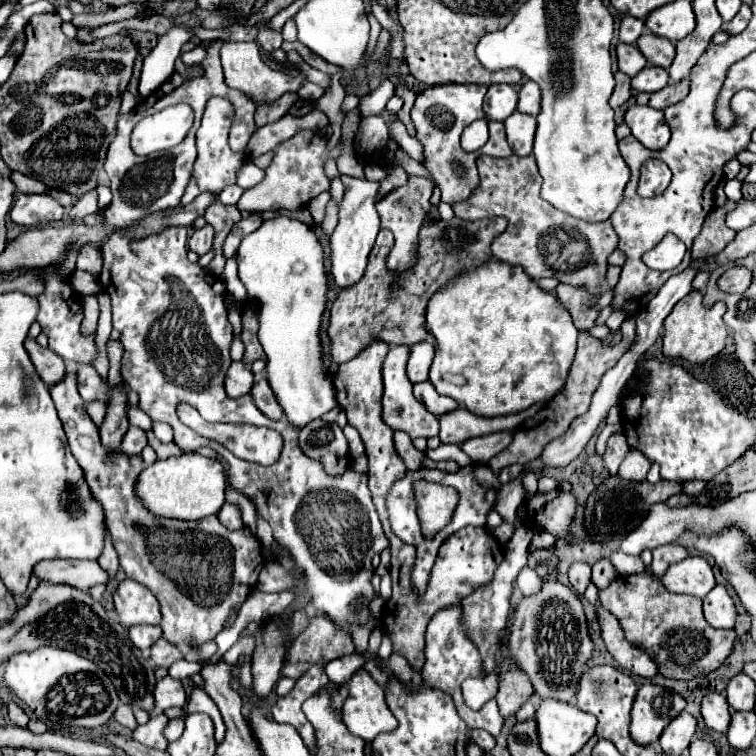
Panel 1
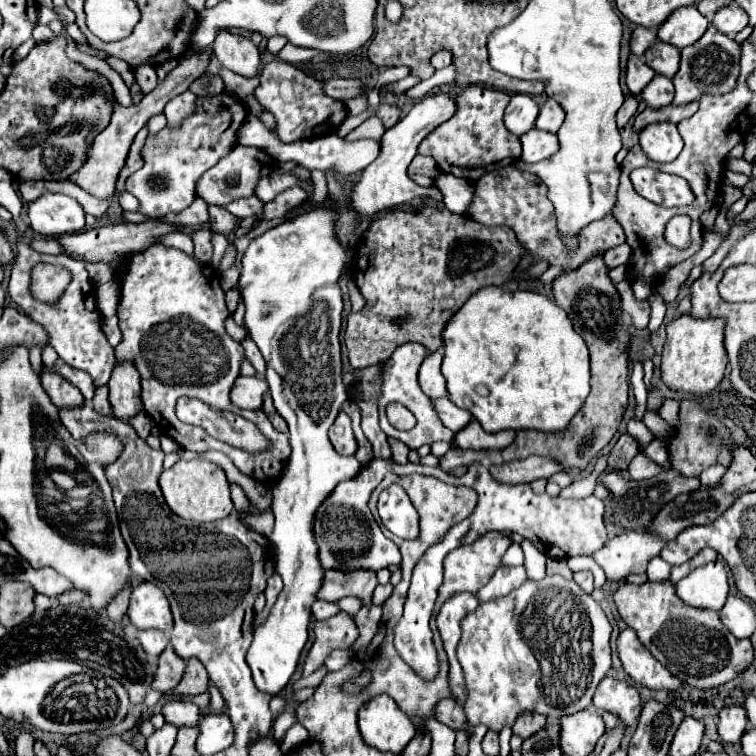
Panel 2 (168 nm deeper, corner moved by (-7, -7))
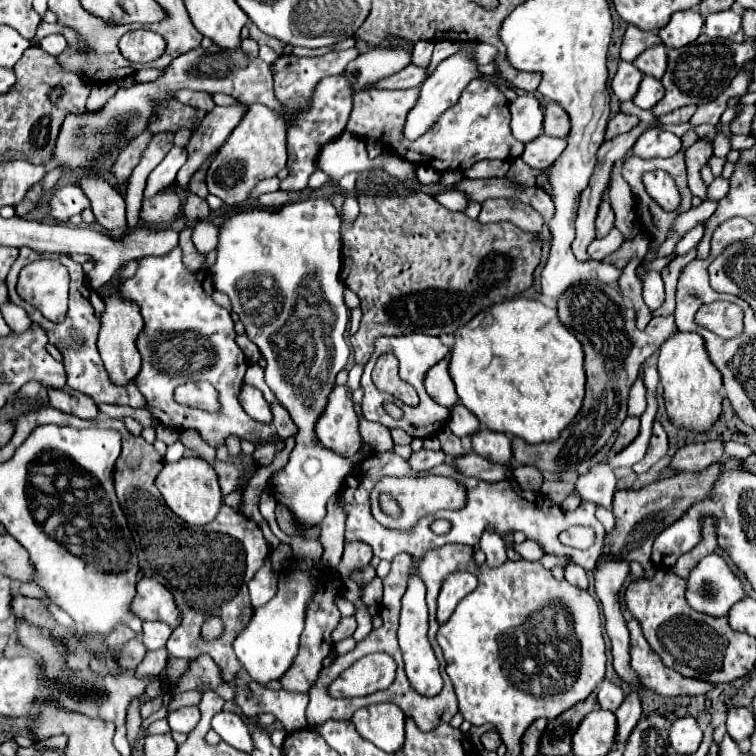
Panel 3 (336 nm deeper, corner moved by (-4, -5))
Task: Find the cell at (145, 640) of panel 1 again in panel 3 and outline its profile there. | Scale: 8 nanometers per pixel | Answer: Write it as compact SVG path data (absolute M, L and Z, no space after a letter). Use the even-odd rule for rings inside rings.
M144 622L142 630L142 642L148 650L158 650L164 648L168 638L170 638L170 628L164 622Z

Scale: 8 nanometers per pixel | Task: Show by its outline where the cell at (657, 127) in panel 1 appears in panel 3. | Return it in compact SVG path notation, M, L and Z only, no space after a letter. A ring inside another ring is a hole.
M648 128L632 148L634 156L640 158L670 158L678 150L680 150L680 138L660 128Z

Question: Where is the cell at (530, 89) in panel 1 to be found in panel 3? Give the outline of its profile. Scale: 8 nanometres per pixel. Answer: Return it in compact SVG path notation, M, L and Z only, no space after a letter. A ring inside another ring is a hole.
M556 102L548 104L544 108L544 134L566 138L568 130L570 130L570 120L564 108L560 108Z

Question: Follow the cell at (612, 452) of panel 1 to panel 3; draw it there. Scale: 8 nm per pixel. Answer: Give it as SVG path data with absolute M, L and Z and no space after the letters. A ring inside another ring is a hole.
M626 418L618 430L618 436L616 436L616 442L612 444L610 448L610 456L622 452L636 436L638 436L638 430L640 430L640 418Z

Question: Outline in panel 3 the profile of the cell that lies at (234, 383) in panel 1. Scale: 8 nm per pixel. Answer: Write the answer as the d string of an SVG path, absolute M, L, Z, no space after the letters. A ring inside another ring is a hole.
M244 384L242 390L240 390L240 404L244 408L244 412L260 422L266 422L270 424L272 420L272 414L270 414L270 404L264 400L262 392L250 384Z

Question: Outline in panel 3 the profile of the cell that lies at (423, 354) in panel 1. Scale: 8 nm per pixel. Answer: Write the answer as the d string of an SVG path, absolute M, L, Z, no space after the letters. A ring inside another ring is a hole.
M442 358L436 366L432 366L424 376L424 386L430 398L434 398L438 404L450 408L458 402L454 392L454 382L448 376L448 358Z

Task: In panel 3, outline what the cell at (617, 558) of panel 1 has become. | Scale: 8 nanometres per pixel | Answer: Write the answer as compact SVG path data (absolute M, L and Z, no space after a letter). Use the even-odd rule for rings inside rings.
M718 554L702 558L690 572L686 600L694 610L710 616L726 616L730 606L740 598L746 598L742 582Z

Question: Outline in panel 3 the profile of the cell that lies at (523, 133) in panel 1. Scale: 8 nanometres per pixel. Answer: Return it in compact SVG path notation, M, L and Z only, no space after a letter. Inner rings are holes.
M540 134L538 138L534 138L532 142L528 142L524 146L522 160L528 166L532 166L532 168L546 170L562 154L564 148L566 148L566 140L564 138L552 138L552 136Z

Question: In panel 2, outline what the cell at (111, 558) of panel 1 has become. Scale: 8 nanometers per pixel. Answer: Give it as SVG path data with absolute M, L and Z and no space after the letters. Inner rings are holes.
M125 588L125 590L117 596L117 600L113 600L113 602L109 604L107 616L109 616L111 620L117 620L119 624L123 622L125 612L127 612L127 606L129 606L129 594L131 594L131 588Z

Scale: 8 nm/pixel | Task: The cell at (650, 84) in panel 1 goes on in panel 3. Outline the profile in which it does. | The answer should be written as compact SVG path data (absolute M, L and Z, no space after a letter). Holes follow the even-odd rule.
M644 76L638 94L634 96L634 104L644 108L644 110L652 110L660 100L664 98L664 86L660 80L652 78L652 76Z

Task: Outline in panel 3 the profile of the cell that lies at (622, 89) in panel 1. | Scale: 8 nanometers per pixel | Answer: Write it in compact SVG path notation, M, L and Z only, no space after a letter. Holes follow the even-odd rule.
M616 114L610 122L608 122L608 130L606 130L606 140L614 138L616 134L622 134L622 132L628 132L632 130L634 126L638 126L638 116L630 116L630 114Z

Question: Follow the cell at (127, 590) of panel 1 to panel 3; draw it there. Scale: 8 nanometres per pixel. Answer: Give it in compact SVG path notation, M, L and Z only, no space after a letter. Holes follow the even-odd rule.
M142 578L136 586L136 596L130 604L132 612L140 620L160 620L166 622L170 628L180 624L180 612L174 604L172 594L152 578Z

